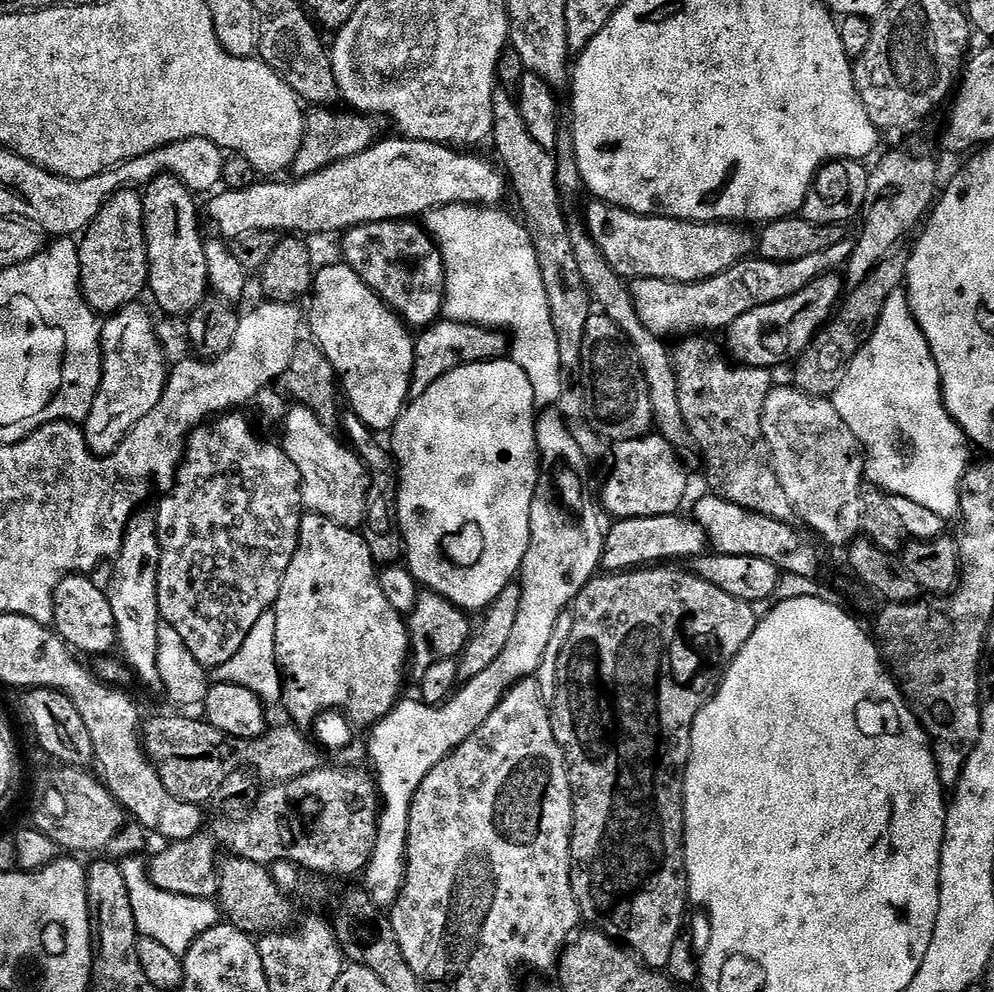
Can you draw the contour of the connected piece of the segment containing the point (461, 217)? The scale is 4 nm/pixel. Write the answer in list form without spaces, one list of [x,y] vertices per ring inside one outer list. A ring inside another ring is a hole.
[[[447,204],[427,213],[426,231],[436,242],[444,259],[444,307],[443,315],[449,320],[480,324],[483,328],[509,330],[513,328],[522,343],[544,343],[544,356],[515,357],[516,364],[522,366],[530,386],[534,390],[537,405],[556,406],[566,390],[565,369],[560,367],[558,338],[554,334],[554,322],[550,318],[550,306],[546,298],[546,286],[542,286],[542,270],[538,270],[538,258],[534,254],[532,239],[527,227],[519,219],[507,216],[496,206],[479,204]]]

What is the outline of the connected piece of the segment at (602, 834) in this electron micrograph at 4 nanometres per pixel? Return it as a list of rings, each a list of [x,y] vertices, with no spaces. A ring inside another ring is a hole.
[[[644,566],[639,570],[621,571],[619,574],[600,574],[589,580],[586,587],[576,595],[571,605],[572,629],[570,638],[566,638],[566,646],[558,654],[556,667],[556,691],[550,700],[549,716],[551,730],[561,750],[565,764],[568,785],[572,791],[572,850],[570,853],[570,887],[576,896],[581,913],[601,912],[610,919],[602,925],[607,935],[615,938],[621,945],[627,946],[638,957],[639,963],[647,969],[664,970],[670,962],[670,950],[674,942],[682,935],[680,928],[684,924],[684,904],[686,905],[686,884],[676,884],[676,876],[672,872],[664,872],[660,868],[660,832],[656,832],[656,820],[652,820],[652,808],[648,808],[648,792],[652,792],[652,752],[656,752],[656,704],[652,704],[652,680],[656,680],[656,672],[664,668],[664,660],[676,668],[684,668],[688,676],[700,676],[700,680],[717,683],[718,677],[732,663],[732,659],[740,653],[742,646],[754,634],[758,623],[758,612],[747,600],[739,600],[726,590],[718,590],[710,582],[693,574],[691,571],[679,572],[676,566]]]

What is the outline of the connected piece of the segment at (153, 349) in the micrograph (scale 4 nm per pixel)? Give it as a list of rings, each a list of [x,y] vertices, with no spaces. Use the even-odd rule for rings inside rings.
[[[139,303],[129,304],[127,308],[111,313],[102,324],[100,385],[82,420],[88,449],[98,457],[109,456],[118,450],[126,434],[130,434],[139,420],[158,406],[168,382],[170,368],[164,365],[164,352],[152,325],[152,316],[140,307]]]

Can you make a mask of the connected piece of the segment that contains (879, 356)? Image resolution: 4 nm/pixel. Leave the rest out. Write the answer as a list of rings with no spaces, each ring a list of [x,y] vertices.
[[[903,291],[890,294],[884,303],[884,309],[880,315],[880,321],[876,323],[876,329],[873,330],[867,342],[852,355],[852,360],[844,370],[843,376],[840,377],[840,385],[830,397],[834,410],[838,410],[838,414],[842,417],[842,422],[846,422],[846,426],[850,426],[850,434],[854,434],[857,445],[862,449],[862,472],[866,477],[867,483],[875,484],[881,488],[883,492],[887,492],[889,496],[901,496],[908,498],[910,502],[918,502],[918,506],[926,506],[926,510],[934,510],[934,514],[938,514],[945,520],[951,521],[960,511],[960,480],[964,473],[970,467],[970,459],[968,460],[968,448],[970,449],[970,441],[964,435],[964,431],[954,422],[954,418],[946,410],[944,405],[944,394],[940,390],[940,375],[938,374],[938,366],[932,357],[930,346],[926,342],[926,338],[922,334],[922,330],[918,326],[918,322],[912,317],[912,308],[908,304],[907,295]]]

